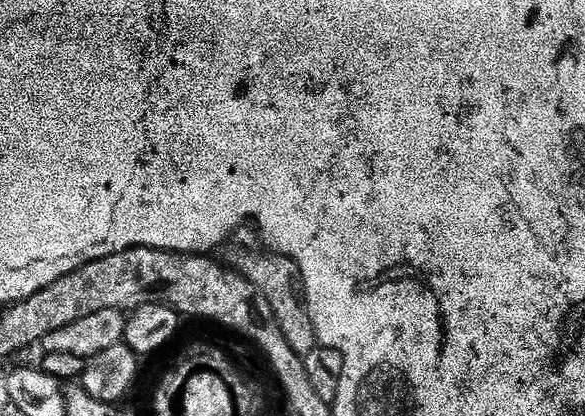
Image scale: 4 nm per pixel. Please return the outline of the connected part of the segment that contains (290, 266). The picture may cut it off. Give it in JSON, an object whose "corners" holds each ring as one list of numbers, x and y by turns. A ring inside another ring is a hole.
{"corners":[[242,228,236,231,236,238,238,244,241,246,226,245,224,247,224,250,226,249,226,259,224,258,224,261,232,269,241,273,244,278,251,280,251,284,255,284,257,293,265,297,267,304,271,304,271,312,275,316,277,327,283,332,287,344,291,344,291,348,296,354,304,356,307,352,314,350,319,345,317,333,311,324,311,316,308,310,305,309,301,273,295,264,295,260,291,260,287,256,276,252,256,254,255,251,248,250,245,246,251,245,253,238,255,242,255,234,252,229]]}

